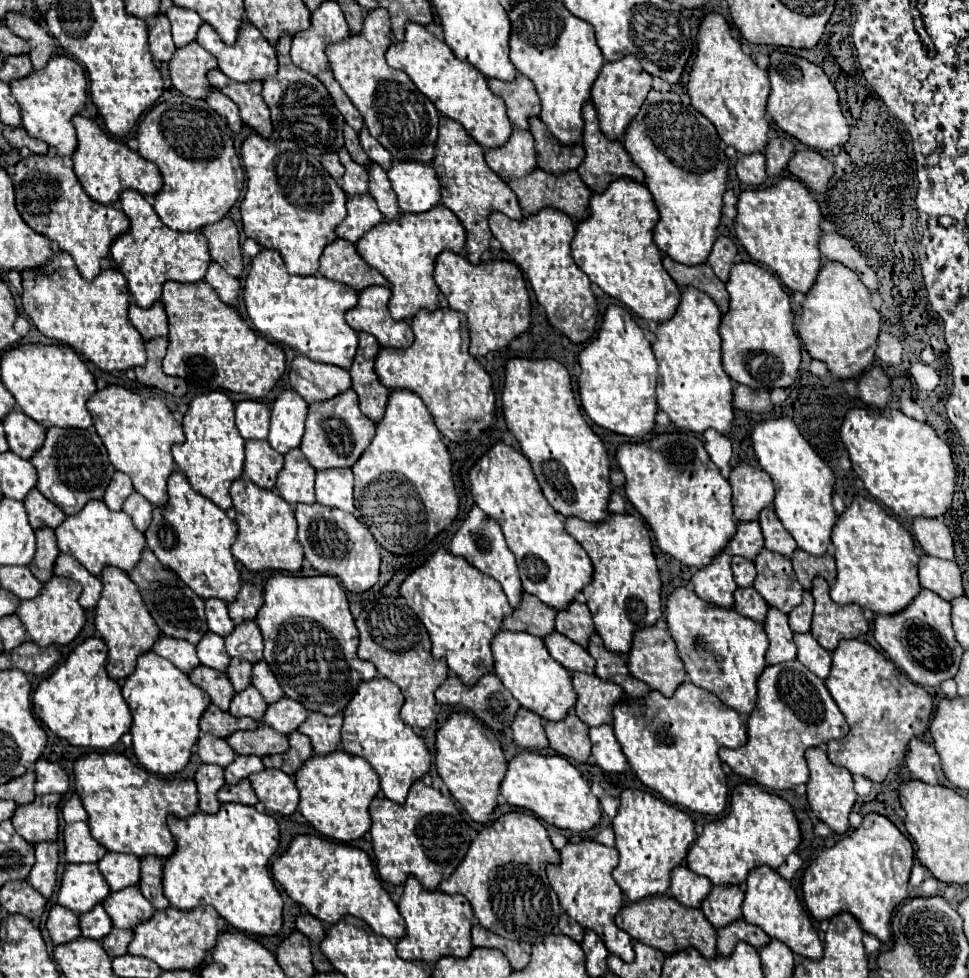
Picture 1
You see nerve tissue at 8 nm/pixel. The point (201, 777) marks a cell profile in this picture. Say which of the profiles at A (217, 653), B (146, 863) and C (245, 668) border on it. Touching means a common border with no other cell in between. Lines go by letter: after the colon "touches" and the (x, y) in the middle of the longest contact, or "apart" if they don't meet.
A: apart
B: apart
C: apart

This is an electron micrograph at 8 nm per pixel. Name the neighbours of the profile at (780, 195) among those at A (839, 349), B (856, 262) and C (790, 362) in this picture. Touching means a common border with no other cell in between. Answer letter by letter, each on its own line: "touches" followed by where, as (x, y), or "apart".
A: touches (815, 277)
B: touches (818, 246)
C: touches (772, 272)

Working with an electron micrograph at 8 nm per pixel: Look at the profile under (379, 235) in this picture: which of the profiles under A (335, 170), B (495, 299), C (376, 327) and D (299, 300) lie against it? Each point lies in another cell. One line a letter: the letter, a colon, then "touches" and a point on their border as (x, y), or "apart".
A: apart
B: touches (434, 265)
C: touches (388, 307)
D: apart

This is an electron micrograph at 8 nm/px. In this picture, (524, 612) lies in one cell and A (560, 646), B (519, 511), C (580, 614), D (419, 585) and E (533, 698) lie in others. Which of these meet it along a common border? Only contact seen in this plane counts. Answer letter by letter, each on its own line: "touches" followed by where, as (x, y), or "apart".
A: touches (547, 632)
B: touches (540, 600)
C: touches (554, 620)
D: touches (503, 618)
E: touches (524, 631)

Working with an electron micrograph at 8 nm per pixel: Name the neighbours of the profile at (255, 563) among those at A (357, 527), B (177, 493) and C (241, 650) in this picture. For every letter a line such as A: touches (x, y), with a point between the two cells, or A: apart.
A: touches (296, 532)
B: touches (234, 541)
C: apart

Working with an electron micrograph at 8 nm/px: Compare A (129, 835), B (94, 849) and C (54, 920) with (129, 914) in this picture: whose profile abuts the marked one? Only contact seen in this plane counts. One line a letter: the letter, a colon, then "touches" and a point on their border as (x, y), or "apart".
A: apart
B: apart
C: apart

